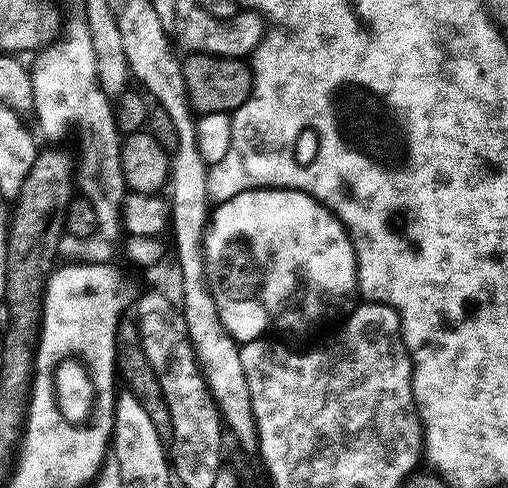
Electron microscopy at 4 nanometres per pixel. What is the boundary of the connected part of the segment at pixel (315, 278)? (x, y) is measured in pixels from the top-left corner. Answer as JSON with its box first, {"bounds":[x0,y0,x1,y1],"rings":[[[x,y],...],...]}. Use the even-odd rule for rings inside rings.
{"bounds":[204,189,358,344],"rings":[[[281,189],[245,191],[228,201],[217,204],[209,216],[204,240],[206,278],[209,280],[210,291],[214,295],[220,321],[223,323],[224,329],[239,344],[247,343],[253,339],[263,338],[269,332],[266,331],[269,327],[274,331],[310,331],[313,327],[320,326],[325,319],[332,318],[333,315],[339,315],[339,317],[345,316],[348,311],[346,302],[353,295],[356,295],[356,288],[358,286],[357,261],[355,259],[354,244],[346,228],[339,225],[337,215],[333,214],[329,207],[323,207],[317,199],[313,199],[305,193],[299,194],[297,197],[292,197],[296,199],[289,199],[289,197],[291,196],[285,190]],[[277,243],[295,243],[298,246],[298,252],[273,251],[270,247],[276,246]]]}

